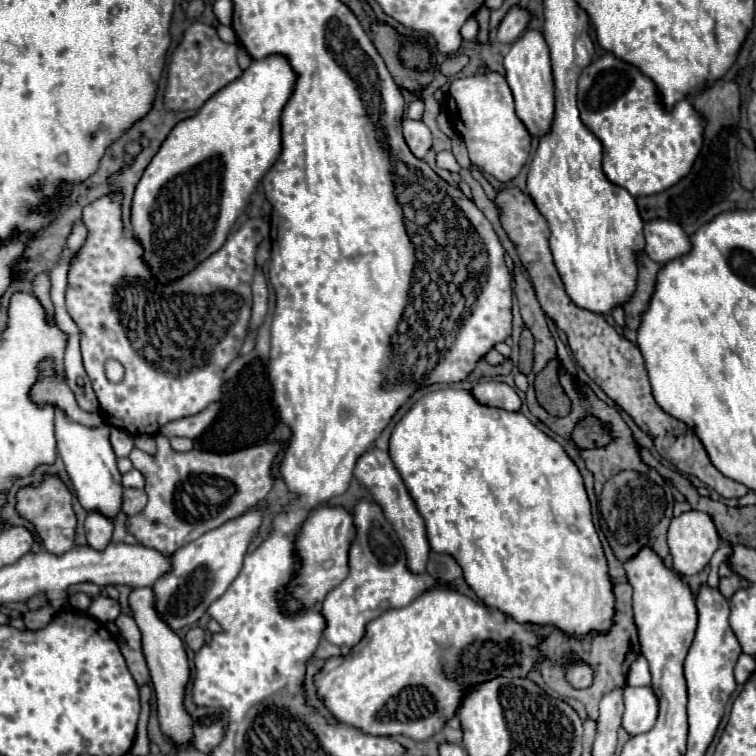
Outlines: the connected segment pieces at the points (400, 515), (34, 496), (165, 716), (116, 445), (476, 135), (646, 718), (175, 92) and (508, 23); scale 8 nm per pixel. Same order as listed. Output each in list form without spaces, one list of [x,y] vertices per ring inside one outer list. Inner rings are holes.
[[[373,448],[373,450],[367,450],[365,454],[359,456],[357,464],[355,464],[355,470],[353,470],[353,476],[371,492],[373,500],[383,508],[383,514],[387,518],[387,522],[391,522],[397,538],[401,540],[403,548],[405,548],[405,554],[407,554],[407,566],[409,570],[413,572],[425,572],[425,564],[427,564],[427,558],[429,558],[429,542],[427,542],[427,534],[425,534],[425,522],[423,518],[419,516],[397,468],[393,466],[389,454],[385,450],[379,450],[379,448]]]
[[[45,476],[43,484],[37,488],[31,488],[31,486],[21,488],[17,492],[17,510],[21,516],[25,516],[27,520],[35,524],[49,552],[65,552],[65,548],[73,544],[77,518],[71,508],[71,492],[65,488],[65,484],[57,476]]]
[[[135,588],[129,596],[129,604],[133,610],[133,618],[143,634],[143,654],[151,672],[151,682],[157,694],[157,714],[159,714],[159,724],[165,736],[181,746],[189,746],[189,714],[183,706],[183,694],[185,694],[185,684],[189,680],[189,664],[185,656],[185,646],[181,638],[157,620],[157,612],[153,612],[153,590],[151,588]]]
[[[109,426],[109,440],[111,440],[111,446],[113,446],[113,452],[121,458],[121,456],[127,456],[131,450],[133,450],[133,436],[129,432],[125,432],[123,428],[115,428],[115,426]]]
[[[483,72],[451,82],[447,94],[447,116],[457,134],[465,140],[471,162],[501,184],[511,182],[531,154],[531,136],[515,114],[513,94],[505,76]]]
[[[629,686],[625,690],[623,702],[625,702],[625,712],[621,728],[631,736],[649,732],[657,720],[657,710],[659,710],[659,702],[653,690],[649,686],[645,688]]]
[[[193,22],[185,30],[183,40],[173,50],[167,68],[169,84],[165,86],[163,106],[165,110],[177,110],[177,112],[199,110],[215,92],[233,82],[237,76],[241,76],[241,68],[237,64],[237,46],[223,42],[213,26]]]
[[[513,6],[507,16],[503,18],[503,22],[499,24],[499,30],[497,30],[497,40],[501,44],[511,44],[513,40],[517,40],[517,36],[521,36],[521,32],[527,28],[527,22],[531,20],[531,16],[519,8],[519,6]]]

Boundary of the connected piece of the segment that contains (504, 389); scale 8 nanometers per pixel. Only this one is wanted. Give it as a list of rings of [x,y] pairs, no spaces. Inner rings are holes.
[[[495,380],[481,382],[471,392],[481,404],[487,404],[487,406],[503,408],[503,410],[509,410],[509,412],[517,412],[521,408],[521,398],[505,382],[495,382]]]

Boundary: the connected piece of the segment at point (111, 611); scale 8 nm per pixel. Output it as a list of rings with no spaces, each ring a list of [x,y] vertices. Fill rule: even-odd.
[[[97,596],[91,602],[87,614],[91,618],[99,620],[101,624],[107,624],[107,622],[111,622],[111,620],[115,620],[119,616],[119,602],[113,600],[113,598],[109,598],[109,596]]]

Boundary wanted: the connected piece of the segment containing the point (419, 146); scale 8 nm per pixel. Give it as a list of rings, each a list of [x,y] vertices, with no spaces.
[[[403,120],[403,136],[407,146],[417,158],[423,158],[431,148],[431,132],[423,122],[417,120]]]

